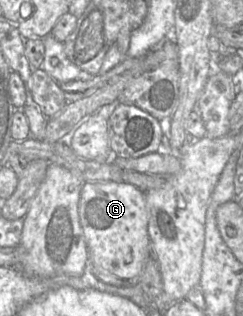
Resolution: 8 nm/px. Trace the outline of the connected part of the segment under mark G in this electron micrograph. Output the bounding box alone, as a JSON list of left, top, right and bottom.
[78,182,150,280]

